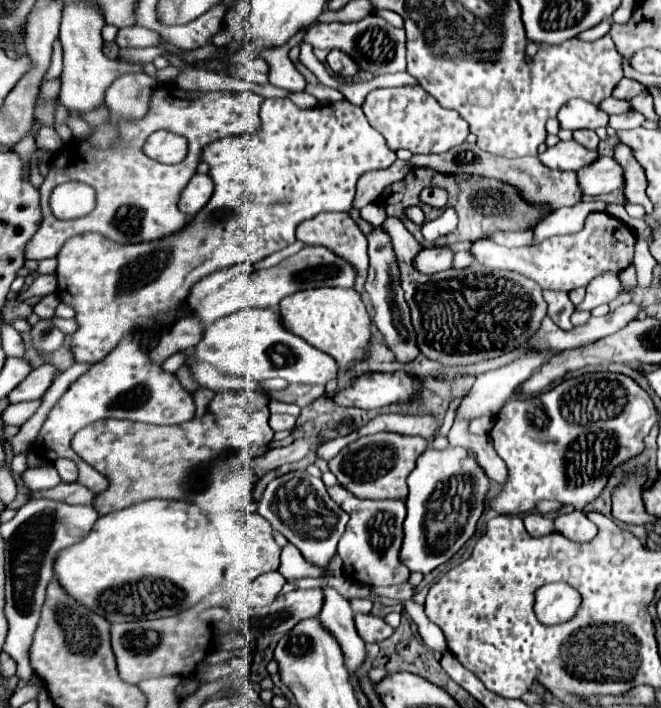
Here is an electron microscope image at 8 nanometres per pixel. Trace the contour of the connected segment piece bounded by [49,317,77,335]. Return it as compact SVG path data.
M53 317L53 319L49 319L55 327L59 327L65 335L73 335L75 333L75 329L77 329L77 323L73 321L73 319L57 319L57 317Z

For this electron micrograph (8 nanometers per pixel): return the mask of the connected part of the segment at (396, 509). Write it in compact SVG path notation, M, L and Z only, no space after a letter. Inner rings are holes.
M341 485L329 487L329 495L333 495L333 499L337 499L337 505L341 505L343 511L351 515L347 523L347 531L339 541L339 557L343 559L343 573L371 587L405 583L409 579L409 569L399 561L399 549L403 541L405 501L359 499Z

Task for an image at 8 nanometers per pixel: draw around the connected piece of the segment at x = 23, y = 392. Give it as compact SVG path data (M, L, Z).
M43 363L41 367L33 369L33 371L23 379L23 383L9 393L11 403L41 399L43 393L45 393L45 391L49 389L49 385L53 383L53 379L55 379L57 373L59 373L57 367L55 367L55 365L49 365L49 363Z

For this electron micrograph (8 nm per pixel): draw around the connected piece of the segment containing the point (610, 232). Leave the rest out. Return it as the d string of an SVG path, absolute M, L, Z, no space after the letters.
M591 213L585 221L583 231L575 235L549 237L535 247L521 247L521 249L507 249L487 239L479 239L473 243L471 251L477 257L477 263L487 265L489 269L517 271L537 281L543 289L569 293L577 287L587 287L589 281L601 273L613 273L619 277L627 267L633 265L635 245L637 237L629 225L607 213Z

